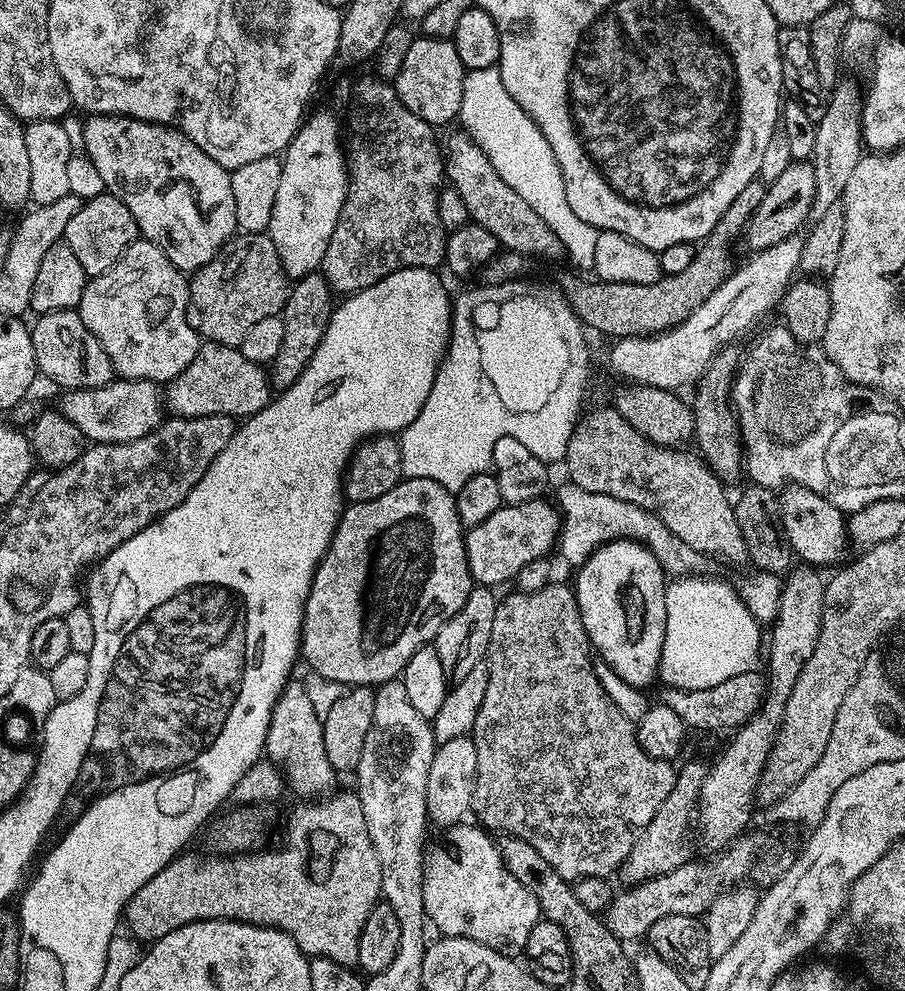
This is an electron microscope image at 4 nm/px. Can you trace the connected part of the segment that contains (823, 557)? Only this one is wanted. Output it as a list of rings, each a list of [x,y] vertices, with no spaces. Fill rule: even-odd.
[[[789,483],[778,496],[778,515],[780,525],[784,528],[784,536],[793,553],[800,556],[805,565],[835,565],[840,555],[846,552],[846,516],[835,508],[828,499],[801,484]]]

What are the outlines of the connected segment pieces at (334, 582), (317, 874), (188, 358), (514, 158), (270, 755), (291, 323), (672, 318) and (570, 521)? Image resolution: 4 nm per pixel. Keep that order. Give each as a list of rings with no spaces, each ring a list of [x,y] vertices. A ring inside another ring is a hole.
[[[404,478],[398,486],[394,486],[394,490],[386,490],[382,498],[361,504],[349,503],[344,513],[340,515],[336,533],[326,550],[324,559],[316,567],[312,589],[304,607],[302,656],[303,659],[308,659],[308,664],[312,667],[311,671],[322,678],[330,678],[336,683],[344,683],[347,686],[379,686],[387,680],[397,679],[403,673],[406,662],[410,662],[410,658],[420,648],[431,645],[435,641],[438,630],[442,630],[445,622],[454,618],[458,610],[462,610],[466,598],[472,593],[474,579],[468,567],[467,550],[466,529],[460,522],[455,495],[447,492],[442,485],[430,478]]]
[[[337,791],[327,798],[308,802],[288,820],[288,845],[273,852],[253,850],[245,854],[181,854],[166,865],[134,898],[126,909],[126,924],[140,942],[161,940],[170,930],[178,930],[199,920],[237,920],[259,928],[276,928],[292,937],[301,952],[309,958],[321,956],[339,964],[358,965],[358,938],[370,910],[381,903],[382,866],[374,854],[374,842],[366,830],[360,798],[355,791]]]
[[[138,238],[110,270],[91,277],[84,288],[82,302],[78,309],[82,322],[102,342],[102,350],[112,363],[112,371],[117,377],[126,380],[151,380],[157,386],[167,385],[190,362],[194,362],[194,354],[198,354],[202,340],[196,335],[188,322],[188,280],[185,273],[179,272],[166,258],[166,254],[156,244]]]
[[[499,67],[465,71],[458,124],[465,128],[461,129],[482,150],[482,154],[490,158],[502,182],[506,182],[510,190],[522,194],[538,218],[542,218],[542,222],[554,230],[557,241],[568,247],[573,262],[577,264],[575,267],[594,269],[594,246],[598,243],[600,232],[594,226],[582,222],[582,218],[570,210],[558,158],[554,158],[554,150],[550,150],[550,142],[546,142],[542,130],[538,130],[522,106],[510,98],[506,86],[502,86]]]
[[[289,679],[283,694],[276,700],[276,705],[272,711],[272,717],[270,718],[270,726],[268,727],[268,737],[266,738],[264,747],[266,749],[267,759],[280,769],[287,787],[289,784],[298,795],[308,796],[304,798],[320,798],[325,794],[331,793],[333,789],[337,787],[335,784],[336,779],[338,779],[338,773],[336,768],[330,764],[330,758],[326,756],[324,721],[314,710],[314,702],[310,702],[310,694],[308,693],[303,679]]]
[[[319,271],[303,276],[301,280],[291,285],[282,313],[284,321],[282,347],[278,350],[278,354],[274,354],[270,365],[270,384],[273,389],[289,388],[300,377],[302,370],[306,370],[318,342],[322,342],[326,334],[326,326],[332,317],[333,307],[334,293]]]
[[[759,178],[751,180],[746,190],[742,190],[742,194],[734,198],[726,214],[718,218],[714,230],[710,230],[710,234],[699,241],[694,262],[690,262],[690,266],[686,266],[684,270],[678,270],[678,274],[661,275],[660,280],[653,284],[630,282],[591,284],[588,280],[579,280],[575,276],[577,275],[575,271],[564,272],[556,280],[557,286],[560,287],[557,288],[559,295],[563,296],[565,302],[571,306],[572,313],[585,329],[593,328],[604,336],[643,338],[669,332],[690,318],[732,275],[734,271],[732,247],[735,246],[739,236],[741,239],[745,235],[752,215],[762,206],[762,198],[766,198],[767,193],[765,181]]]
[[[564,482],[560,488],[558,508],[562,513],[558,552],[564,555],[566,563],[573,566],[586,563],[603,544],[611,544],[614,540],[636,540],[646,545],[654,558],[658,558],[665,573],[676,578],[699,573],[696,571],[706,562],[701,553],[682,542],[682,538],[675,536],[655,512],[648,512],[645,508],[622,502],[618,498],[610,498],[610,494],[594,494],[590,490],[582,490],[577,484]]]

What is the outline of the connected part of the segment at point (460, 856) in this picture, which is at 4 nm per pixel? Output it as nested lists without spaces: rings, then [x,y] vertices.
[[[461,822],[445,827],[441,831],[444,833],[440,836],[440,844],[433,848],[431,845],[424,853],[424,915],[430,921],[431,927],[433,924],[437,928],[440,936],[470,938],[505,954],[523,953],[526,938],[530,938],[530,930],[542,918],[540,904],[534,894],[530,894],[530,890],[526,890],[526,886],[522,886],[522,882],[518,882],[518,878],[514,878],[510,870],[506,870],[497,841],[492,841],[488,837],[491,835],[483,827],[468,823]]]

